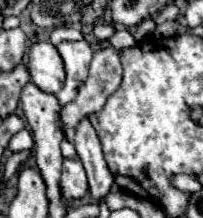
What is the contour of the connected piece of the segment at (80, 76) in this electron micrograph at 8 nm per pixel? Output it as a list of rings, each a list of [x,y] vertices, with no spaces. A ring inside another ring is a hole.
[[[85,39],[83,41],[63,41],[57,45],[57,51],[65,63],[65,73],[67,73],[65,85],[57,93],[57,99],[61,105],[65,105],[75,99],[79,87],[87,79],[87,67],[91,63],[93,51]]]

